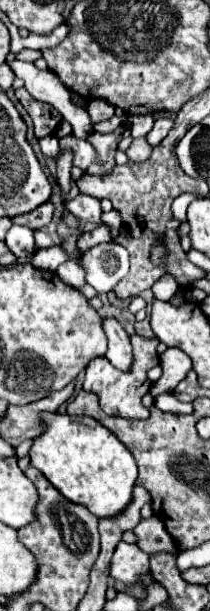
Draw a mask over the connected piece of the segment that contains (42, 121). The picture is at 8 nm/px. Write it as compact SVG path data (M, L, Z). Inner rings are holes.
M24 87L16 89L16 99L22 103L22 107L32 117L34 133L36 133L38 139L46 137L46 135L52 135L56 131L56 127L58 127L58 111L52 105L34 99Z

